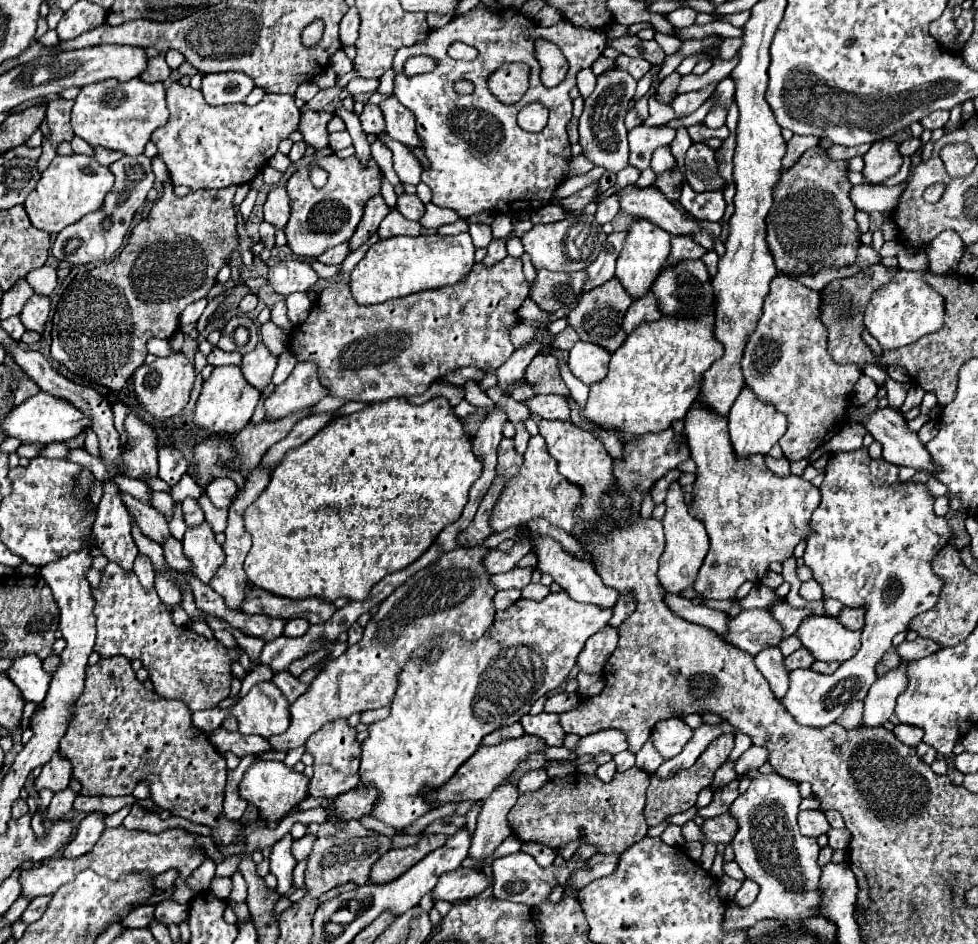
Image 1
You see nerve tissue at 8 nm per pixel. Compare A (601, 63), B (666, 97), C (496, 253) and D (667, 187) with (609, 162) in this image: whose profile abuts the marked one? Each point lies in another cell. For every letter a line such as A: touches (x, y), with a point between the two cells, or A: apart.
A: touches (606, 71)
B: apart
C: apart
D: apart

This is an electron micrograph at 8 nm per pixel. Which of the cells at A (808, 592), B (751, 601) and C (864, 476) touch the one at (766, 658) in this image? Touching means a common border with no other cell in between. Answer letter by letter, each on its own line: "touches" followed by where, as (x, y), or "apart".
A: apart
B: apart
C: touches (788, 687)

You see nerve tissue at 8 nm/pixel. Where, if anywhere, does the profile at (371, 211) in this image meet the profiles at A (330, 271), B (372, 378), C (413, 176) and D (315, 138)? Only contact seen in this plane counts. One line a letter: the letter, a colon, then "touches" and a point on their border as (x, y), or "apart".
A: apart
B: apart
C: apart
D: apart

